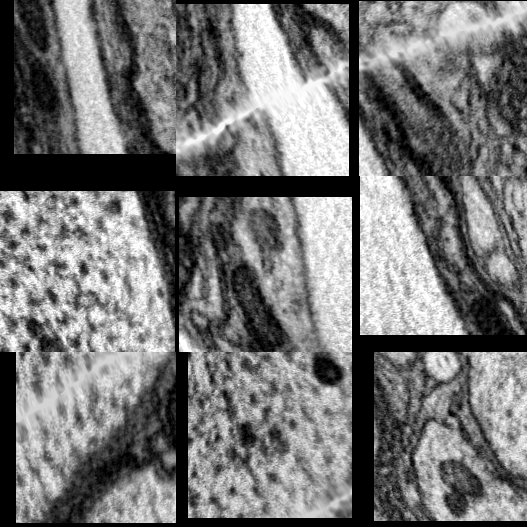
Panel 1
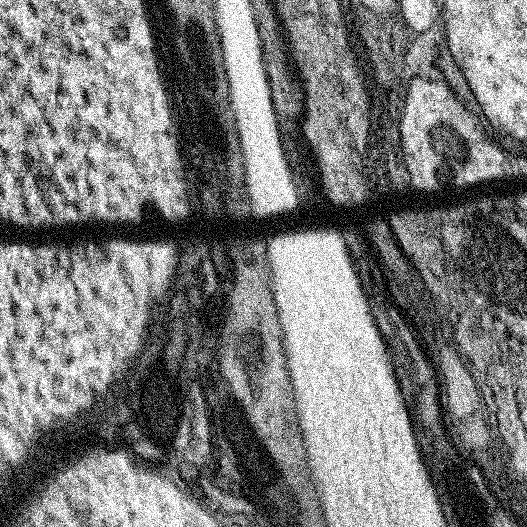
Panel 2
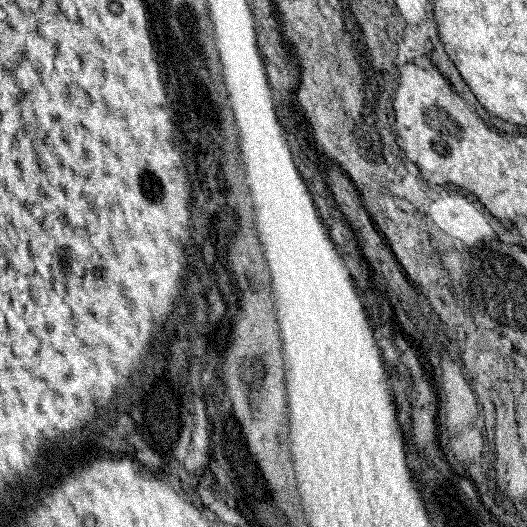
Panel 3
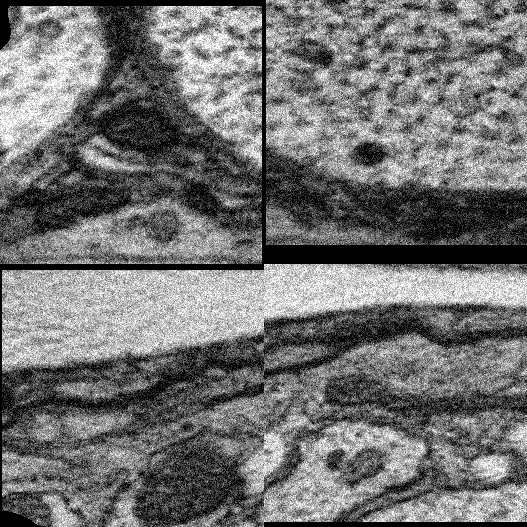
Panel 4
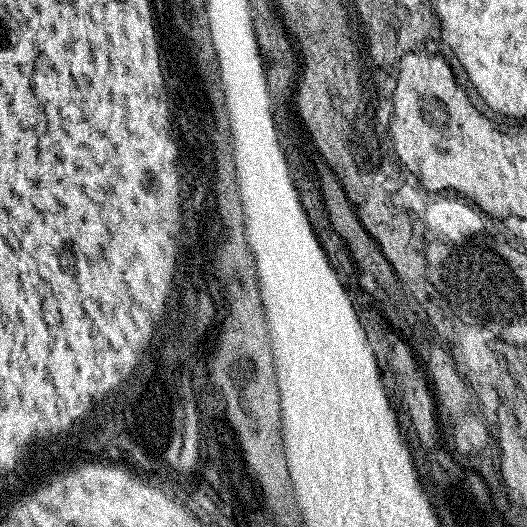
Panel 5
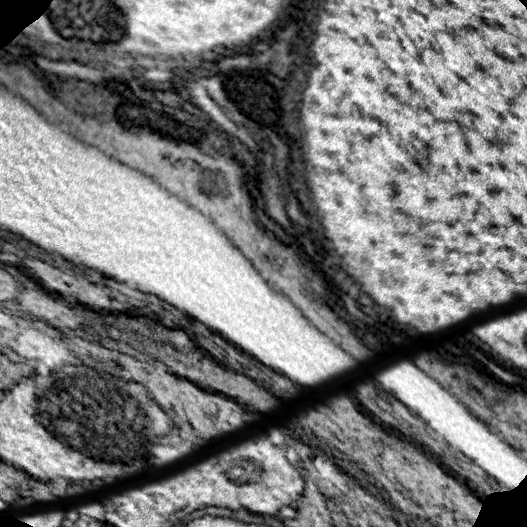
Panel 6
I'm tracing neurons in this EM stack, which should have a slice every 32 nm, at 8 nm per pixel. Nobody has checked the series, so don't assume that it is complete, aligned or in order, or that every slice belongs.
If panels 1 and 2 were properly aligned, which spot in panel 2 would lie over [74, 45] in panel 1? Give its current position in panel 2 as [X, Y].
[244, 87]

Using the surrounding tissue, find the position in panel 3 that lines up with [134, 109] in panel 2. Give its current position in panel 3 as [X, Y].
[130, 82]

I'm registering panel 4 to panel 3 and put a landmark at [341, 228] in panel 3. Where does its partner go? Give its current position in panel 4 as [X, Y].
[266, 342]

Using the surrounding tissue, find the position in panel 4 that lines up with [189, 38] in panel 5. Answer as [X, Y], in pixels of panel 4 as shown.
[501, 229]

